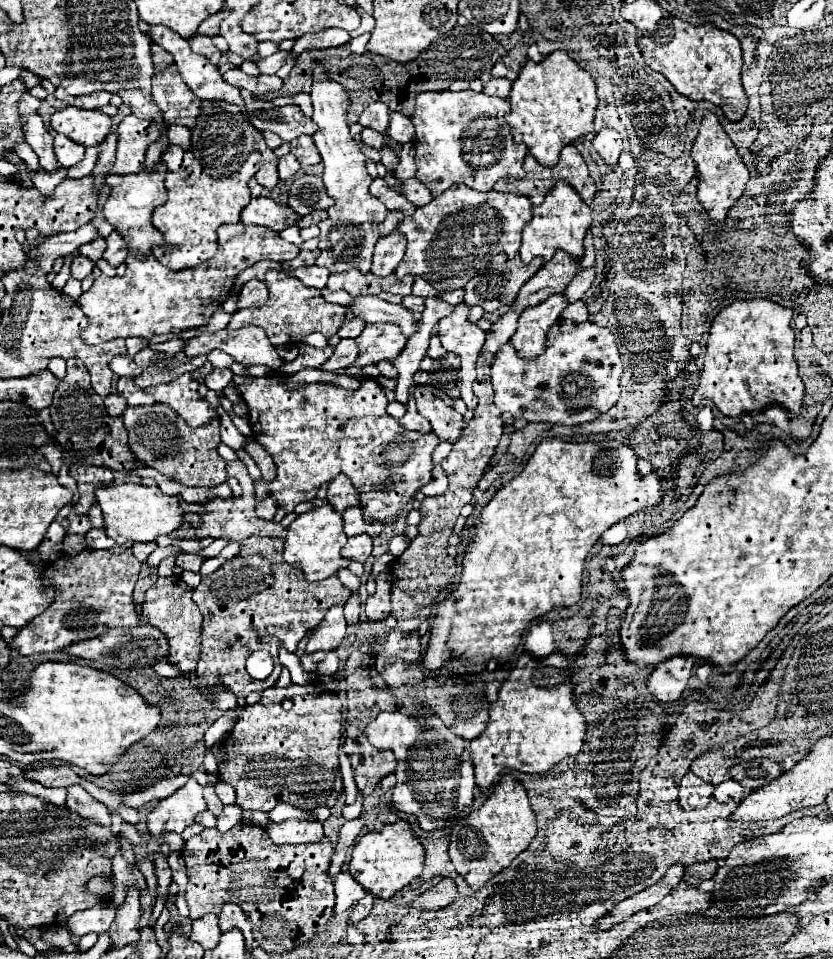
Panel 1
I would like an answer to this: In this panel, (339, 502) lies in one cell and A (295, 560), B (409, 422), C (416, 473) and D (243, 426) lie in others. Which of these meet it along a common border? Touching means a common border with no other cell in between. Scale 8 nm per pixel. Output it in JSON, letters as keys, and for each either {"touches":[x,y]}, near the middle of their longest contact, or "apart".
{"A":{"touches":[334,508]},"B":"apart","C":{"touches":[351,484]},"D":"apart"}

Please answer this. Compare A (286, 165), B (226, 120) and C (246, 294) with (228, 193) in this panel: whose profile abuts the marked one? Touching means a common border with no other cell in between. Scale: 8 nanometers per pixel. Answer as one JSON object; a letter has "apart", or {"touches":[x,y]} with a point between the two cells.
{"A":"apart","B":{"touches":[233,173]},"C":"apart"}

